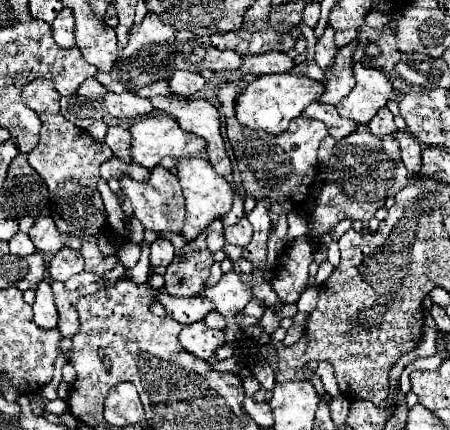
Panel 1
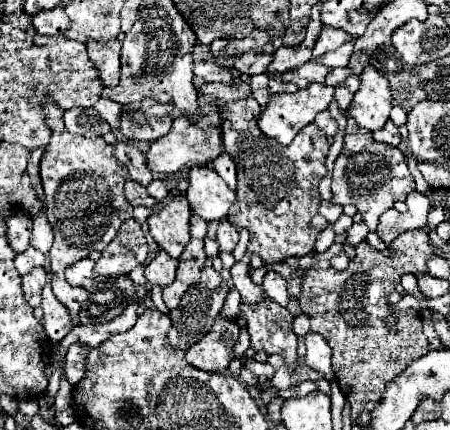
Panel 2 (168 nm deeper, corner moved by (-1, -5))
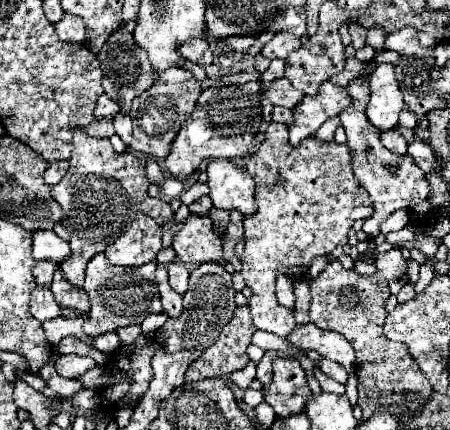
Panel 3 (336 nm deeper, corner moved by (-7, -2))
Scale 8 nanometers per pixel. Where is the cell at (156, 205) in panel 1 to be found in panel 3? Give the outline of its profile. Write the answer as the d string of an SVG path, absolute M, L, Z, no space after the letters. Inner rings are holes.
M194 216L186 220L182 230L174 236L174 250L182 262L202 264L218 262L228 264L222 252L222 236L214 232L214 222L208 216Z

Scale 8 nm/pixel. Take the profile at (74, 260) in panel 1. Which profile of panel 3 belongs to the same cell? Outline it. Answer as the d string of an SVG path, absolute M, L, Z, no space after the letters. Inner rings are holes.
M98 254L88 262L84 290L90 296L90 322L84 326L88 336L100 336L104 332L112 332L120 326L142 324L146 316L160 314L160 290L156 286L156 266L158 262L150 262L144 266L112 266L104 254Z

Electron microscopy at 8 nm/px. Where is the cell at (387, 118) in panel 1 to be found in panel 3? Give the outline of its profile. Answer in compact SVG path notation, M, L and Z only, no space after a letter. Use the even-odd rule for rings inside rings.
M398 130L382 132L380 140L382 140L382 144L384 144L390 152L394 152L396 156L404 156L404 154L406 154L406 146L408 146L408 142L406 142L404 136L398 134Z

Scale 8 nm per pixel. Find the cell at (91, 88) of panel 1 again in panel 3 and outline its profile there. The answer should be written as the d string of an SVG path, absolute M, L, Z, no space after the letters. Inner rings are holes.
M116 114L114 116L114 128L116 128L116 134L120 136L120 140L130 148L130 142L132 142L132 118L124 116L124 114Z

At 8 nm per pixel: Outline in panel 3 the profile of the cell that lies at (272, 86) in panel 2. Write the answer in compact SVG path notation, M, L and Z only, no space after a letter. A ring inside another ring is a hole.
M286 78L274 81L268 88L268 98L272 100L272 104L286 107L289 110L293 110L303 96L304 93L296 90Z

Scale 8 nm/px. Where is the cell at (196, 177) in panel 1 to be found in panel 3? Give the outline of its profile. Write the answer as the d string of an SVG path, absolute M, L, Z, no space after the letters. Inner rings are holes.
M210 160L206 174L210 198L216 208L228 212L240 210L244 216L256 212L256 182L248 170L234 166L230 160Z

